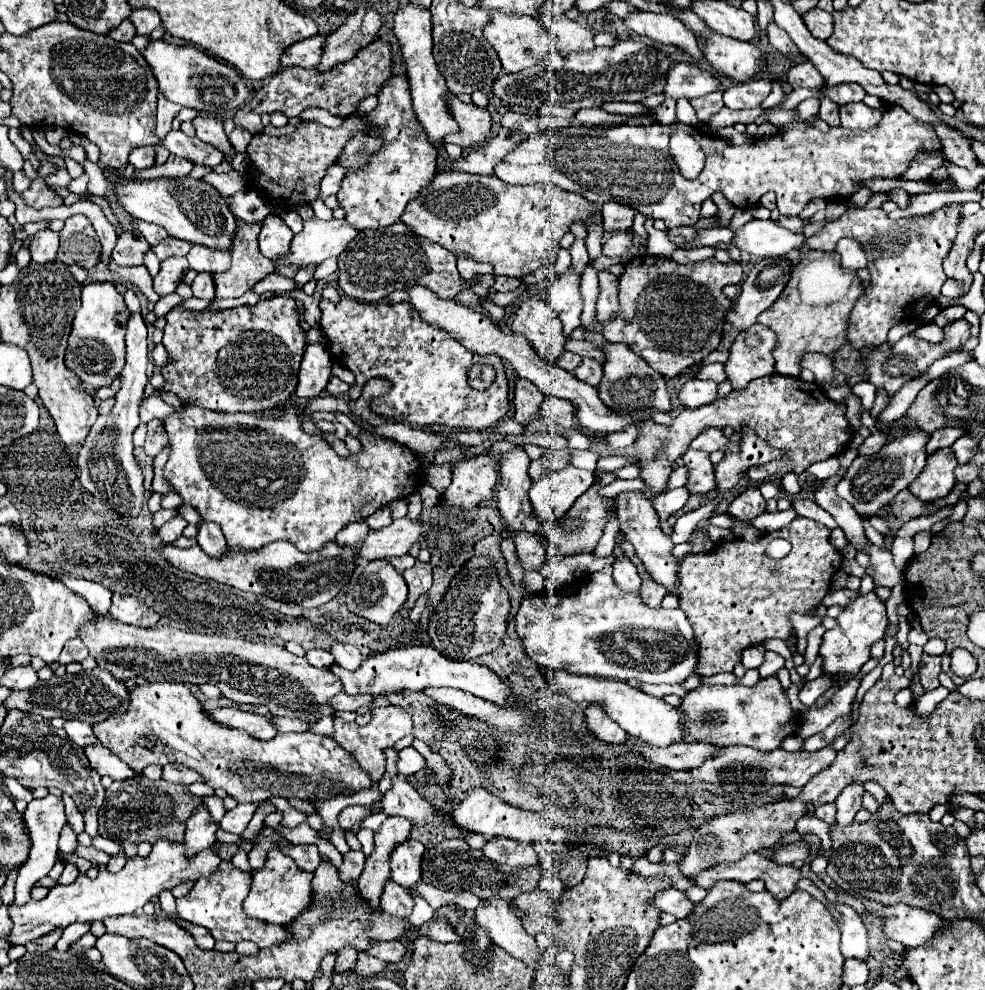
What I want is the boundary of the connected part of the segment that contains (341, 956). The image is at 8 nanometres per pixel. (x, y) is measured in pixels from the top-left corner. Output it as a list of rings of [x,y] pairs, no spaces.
[[[349,945],[343,946],[341,950],[337,950],[337,960],[335,960],[335,974],[343,974],[343,972],[351,972],[355,968],[357,962],[358,950]]]

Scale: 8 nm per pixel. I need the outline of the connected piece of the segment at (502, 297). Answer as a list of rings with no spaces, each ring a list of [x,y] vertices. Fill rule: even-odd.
[[[522,282],[522,284],[517,289],[515,289],[515,291],[510,291],[507,293],[502,292],[490,293],[489,300],[495,302],[495,304],[501,307],[505,307],[507,305],[512,304],[513,301],[526,290],[526,288],[527,288],[526,283]]]

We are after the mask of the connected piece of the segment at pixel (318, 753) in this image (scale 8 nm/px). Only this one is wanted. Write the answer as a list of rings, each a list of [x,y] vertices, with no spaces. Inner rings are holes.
[[[151,682],[145,686],[135,686],[129,690],[129,706],[127,712],[121,716],[111,716],[103,722],[97,722],[93,726],[93,734],[101,744],[105,744],[117,758],[121,758],[135,774],[141,774],[145,766],[149,764],[183,764],[187,768],[197,770],[211,788],[225,788],[231,798],[237,802],[263,802],[273,796],[281,798],[301,798],[301,800],[311,800],[313,796],[317,798],[331,798],[335,794],[329,794],[329,780],[339,780],[349,786],[347,792],[343,794],[353,794],[363,788],[371,788],[371,780],[367,774],[355,764],[335,740],[329,736],[319,736],[313,732],[291,732],[291,734],[277,734],[269,742],[259,742],[251,738],[243,730],[233,730],[233,728],[223,728],[221,724],[215,724],[207,712],[201,708],[199,700],[191,694],[189,686],[185,684],[173,684],[173,682]]]

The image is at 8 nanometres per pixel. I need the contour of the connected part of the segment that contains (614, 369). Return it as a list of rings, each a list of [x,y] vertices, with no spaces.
[[[607,342],[603,346],[605,352],[605,364],[603,364],[603,378],[599,384],[599,398],[609,406],[615,408],[621,416],[631,416],[631,418],[649,418],[653,410],[663,410],[669,412],[669,392],[667,392],[667,380],[655,372],[647,362],[641,360],[641,356],[635,356],[635,352],[627,344],[617,344],[617,342]]]

